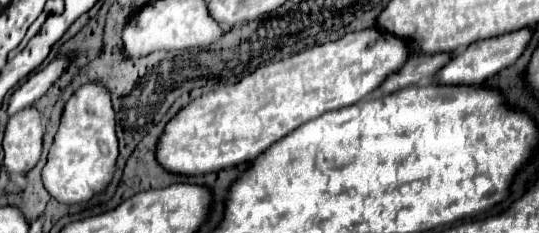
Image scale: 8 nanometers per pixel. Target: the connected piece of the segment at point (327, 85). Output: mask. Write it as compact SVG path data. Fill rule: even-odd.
M369 27L357 33L349 33L337 41L301 51L283 61L259 67L247 77L243 77L239 83L219 87L183 105L175 113L175 117L165 125L161 137L157 139L155 145L157 163L165 171L171 171L173 175L185 175L185 177L195 177L195 175L205 175L205 173L215 173L221 169L235 167L263 153L271 143L283 139L299 125L315 117L321 117L327 111L349 107L369 97L371 91L375 91L389 73L395 73L407 61L407 57L409 57L409 47L401 39L387 33L379 33L377 29Z

